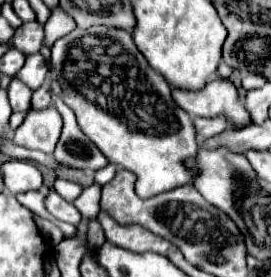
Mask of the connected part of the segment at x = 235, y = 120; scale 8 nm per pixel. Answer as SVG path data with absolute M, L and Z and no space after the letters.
M214 79L200 91L172 89L172 97L188 115L214 117L224 113L234 127L250 125L248 111L244 105L238 105L238 89L228 79Z

